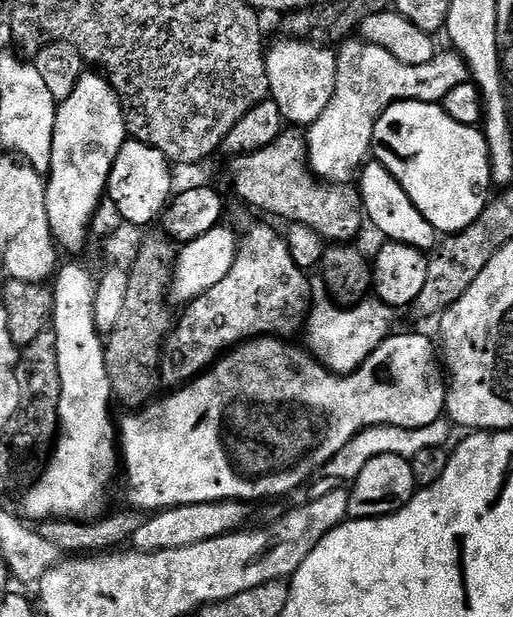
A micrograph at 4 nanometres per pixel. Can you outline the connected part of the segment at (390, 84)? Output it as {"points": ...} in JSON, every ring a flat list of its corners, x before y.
{"points":[[351,38,343,41,337,51,337,82,333,100,328,104,320,119,309,125,307,137,307,156,310,169,319,179,327,183,349,183,365,165,369,152,374,145,375,126,392,104,400,100,423,101,426,104,441,103,445,97,466,80,465,75,452,74,453,70,463,69,463,61,453,56,446,56,440,62,424,66,408,66,394,54,379,44,374,44,362,38]]}

